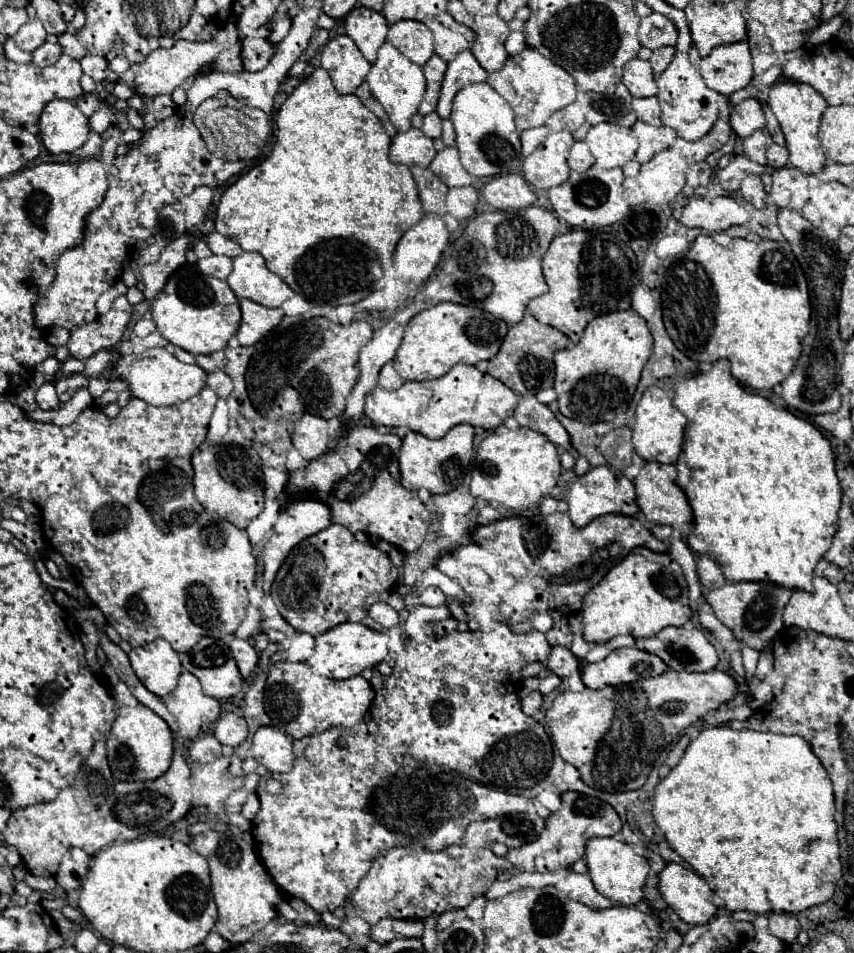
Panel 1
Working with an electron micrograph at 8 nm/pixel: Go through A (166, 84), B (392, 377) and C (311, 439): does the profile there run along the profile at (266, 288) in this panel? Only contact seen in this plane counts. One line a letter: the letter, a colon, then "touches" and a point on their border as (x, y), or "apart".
A: apart
B: apart
C: apart

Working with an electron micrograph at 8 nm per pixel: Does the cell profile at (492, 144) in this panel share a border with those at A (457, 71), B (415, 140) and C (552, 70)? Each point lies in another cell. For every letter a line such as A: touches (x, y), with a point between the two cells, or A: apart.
A: touches (458, 91)
B: apart
C: touches (501, 95)

